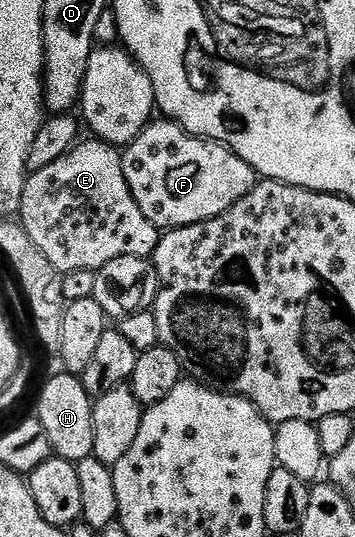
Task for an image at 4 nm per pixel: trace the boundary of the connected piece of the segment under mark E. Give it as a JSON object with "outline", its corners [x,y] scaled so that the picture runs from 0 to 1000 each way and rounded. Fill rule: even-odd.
{"outline":[[[254,263],[256,266],[225,264],[200,279],[180,285],[177,291],[161,294],[144,307],[127,315],[104,315],[85,320],[76,330],[76,343],[59,359],[59,382],[54,384],[51,413],[65,417],[70,434],[82,434],[82,443],[93,449],[93,456],[104,456],[104,464],[115,464],[115,471],[127,471],[127,480],[152,493],[177,512],[192,512],[208,505],[282,505],[307,486],[318,486],[330,479],[397,479],[400,482],[425,482],[437,473],[442,456],[454,443],[451,425],[431,419],[431,412],[420,412],[420,404],[408,404],[408,397],[397,397],[397,382],[386,382],[386,374],[375,367],[375,359],[363,352],[363,345],[346,328],[346,292],[327,276],[276,263]]]}

